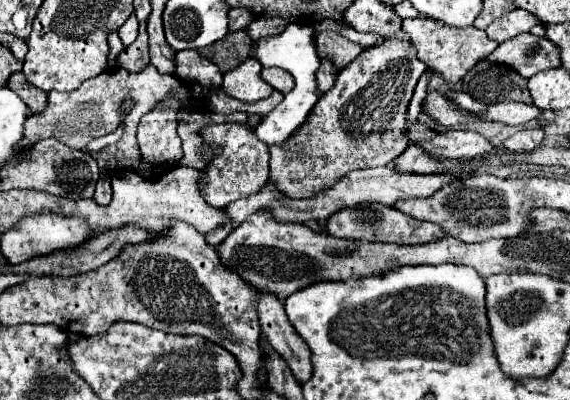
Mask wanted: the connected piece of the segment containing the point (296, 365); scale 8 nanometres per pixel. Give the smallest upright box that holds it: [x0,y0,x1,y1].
[258,293,312,383]

